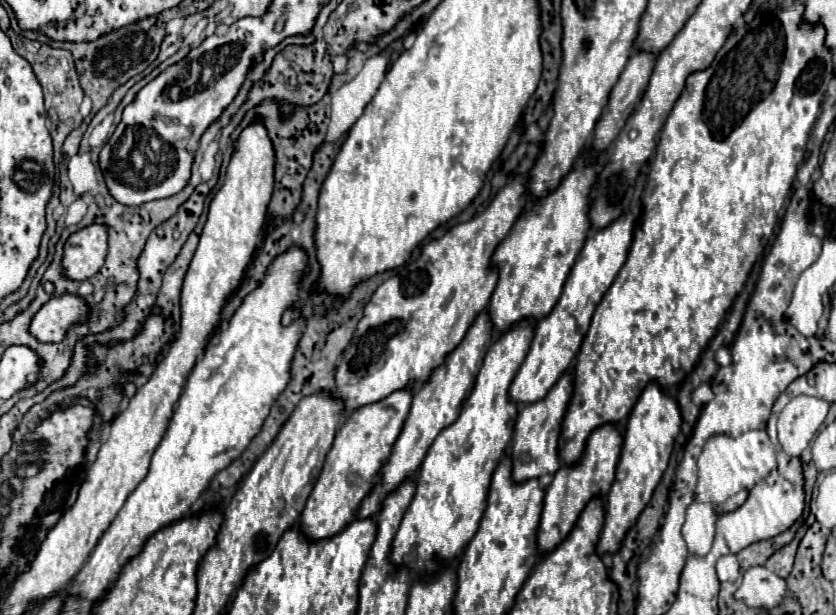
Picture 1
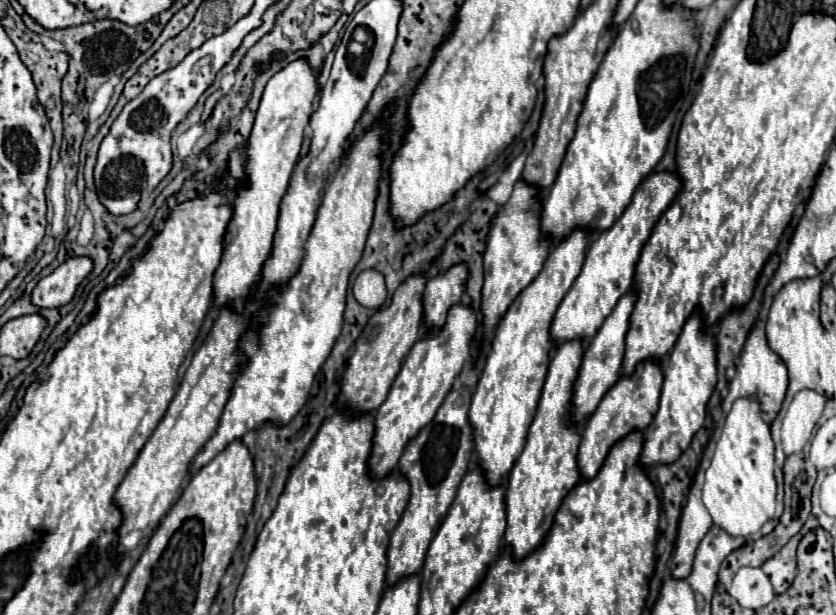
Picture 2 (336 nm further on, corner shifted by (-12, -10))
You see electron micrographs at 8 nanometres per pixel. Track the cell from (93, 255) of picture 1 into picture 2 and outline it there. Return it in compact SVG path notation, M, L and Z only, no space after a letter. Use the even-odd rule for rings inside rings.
M70 257L50 275L42 277L32 291L32 305L42 309L62 307L72 297L82 279L92 271L94 263L88 257Z

